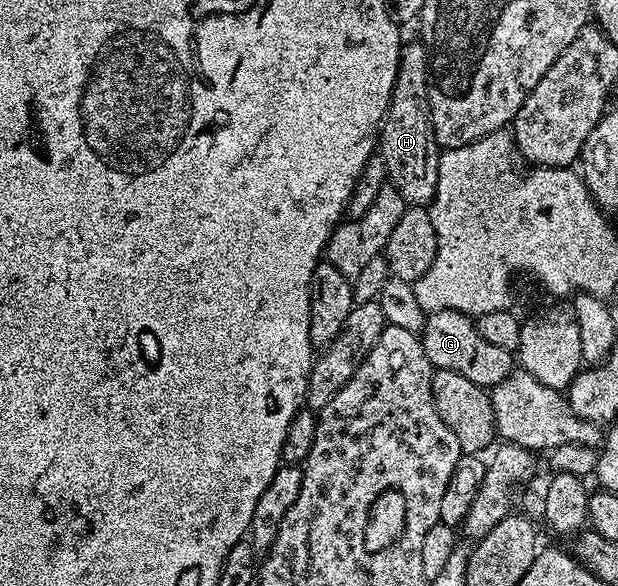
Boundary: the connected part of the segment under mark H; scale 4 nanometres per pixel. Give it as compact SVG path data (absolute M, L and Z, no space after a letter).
M413 39L401 48L394 91L386 115L380 122L378 152L386 163L387 184L395 187L408 207L431 205L438 187L441 150L432 133L432 117L428 114L428 59L428 48L419 39Z

